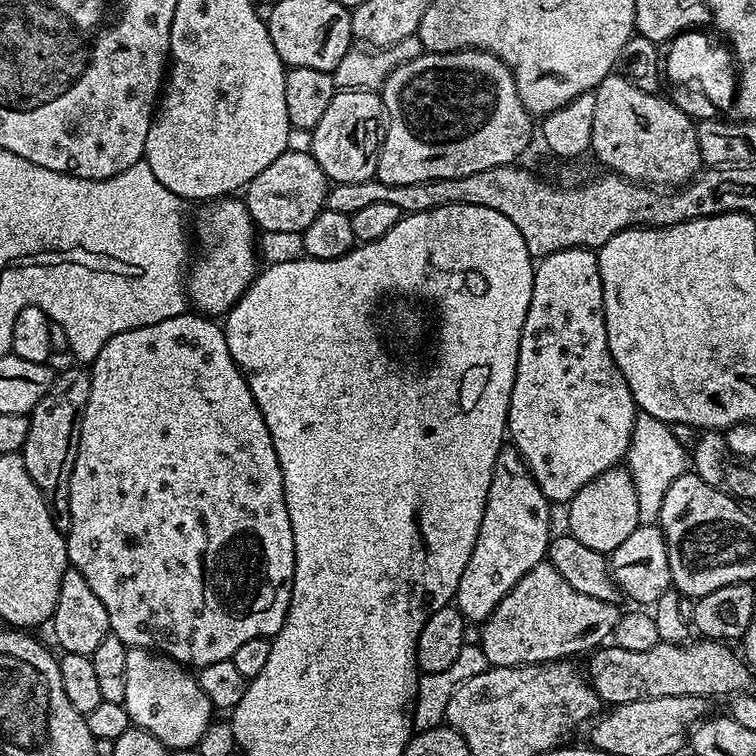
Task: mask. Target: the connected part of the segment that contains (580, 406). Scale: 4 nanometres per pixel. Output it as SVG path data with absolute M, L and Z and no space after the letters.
M567 248L558 250L554 254L543 257L535 265L534 286L530 298L530 310L526 310L526 322L522 326L522 338L518 350L518 366L514 378L514 390L510 394L510 410L508 411L508 430L511 447L520 453L520 457L526 462L526 466L532 471L534 482L542 490L542 494L549 502L560 503L560 506L567 505L569 500L586 486L598 474L617 467L627 457L628 447L634 430L636 413L638 411L634 398L630 394L630 386L626 386L626 378L622 378L622 370L614 362L610 354L610 346L606 338L606 318L604 317L604 295L602 294L602 278L600 267L596 264L597 253L590 248Z

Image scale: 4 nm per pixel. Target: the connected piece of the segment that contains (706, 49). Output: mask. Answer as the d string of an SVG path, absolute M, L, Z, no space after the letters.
M689 30L675 36L667 45L662 68L667 79L669 76L684 88L697 88L714 107L731 109L736 103L738 68L733 53L719 39L711 40L706 33L704 30Z

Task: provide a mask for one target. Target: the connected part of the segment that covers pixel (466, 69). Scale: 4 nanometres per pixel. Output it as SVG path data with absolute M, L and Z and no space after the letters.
M461 48L459 52L424 52L415 56L413 60L407 60L396 67L384 80L382 89L384 111L386 113L386 127L384 141L380 147L380 157L376 167L375 179L383 184L394 186L406 186L410 182L430 182L442 178L466 178L466 174L478 174L478 170L490 170L494 166L503 164L515 164L521 158L520 155L528 148L532 136L534 140L534 120L522 104L522 98L518 96L518 86L514 82L514 74L494 54L482 52L479 48Z

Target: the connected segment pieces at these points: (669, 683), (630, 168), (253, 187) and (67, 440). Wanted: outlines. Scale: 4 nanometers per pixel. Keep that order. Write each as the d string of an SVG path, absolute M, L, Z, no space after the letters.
M697 639L697 644L685 642L683 644L659 643L650 646L650 650L622 650L615 646L601 646L587 657L588 668L586 675L592 689L600 695L605 705L629 704L650 698L678 698L679 696L725 696L731 698L737 692L752 692L753 669L748 667L748 661L736 652L735 647L719 640Z
M619 74L607 76L596 89L594 89L596 97L594 98L594 134L592 135L591 155L596 155L602 163L605 164L609 173L617 176L624 176L628 180L634 180L641 184L651 184L653 186L683 186L689 180L693 180L701 171L702 161L700 151L698 150L698 138L696 137L696 124L691 120L682 109L676 104L671 104L668 100L663 100L663 95L655 92L647 92L646 90L638 90L638 86L634 86L626 77Z
M283 152L258 178L254 178L243 193L242 199L248 206L248 212L257 229L264 232L286 230L303 233L314 218L324 211L324 200L328 197L330 181L322 166L313 158L311 152Z
M76 367L80 368L64 368L61 372L57 371L53 375L50 390L46 390L46 394L42 394L38 406L34 406L27 415L28 433L22 449L26 474L30 474L30 478L38 485L45 497L50 498L54 526L65 534L70 530L70 506L64 491L70 482L70 474L74 470L74 462L78 454L78 442L80 441L80 423L84 417L86 402L90 402L90 382L92 381L92 373L87 367Z

